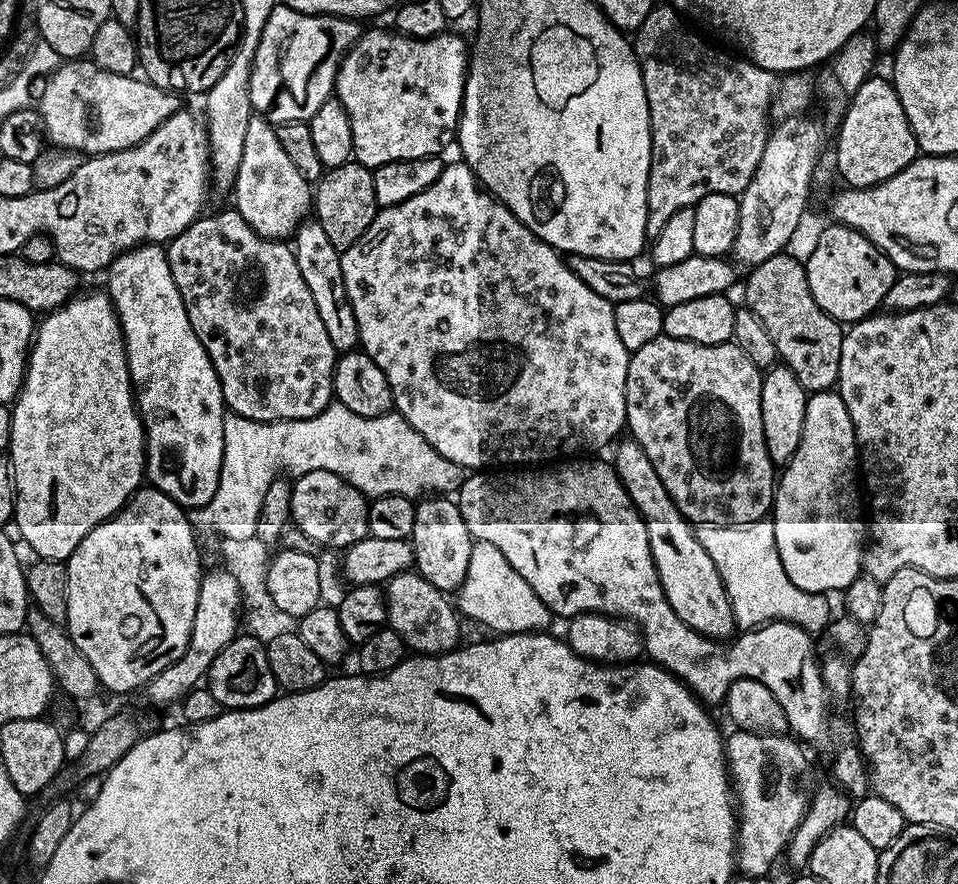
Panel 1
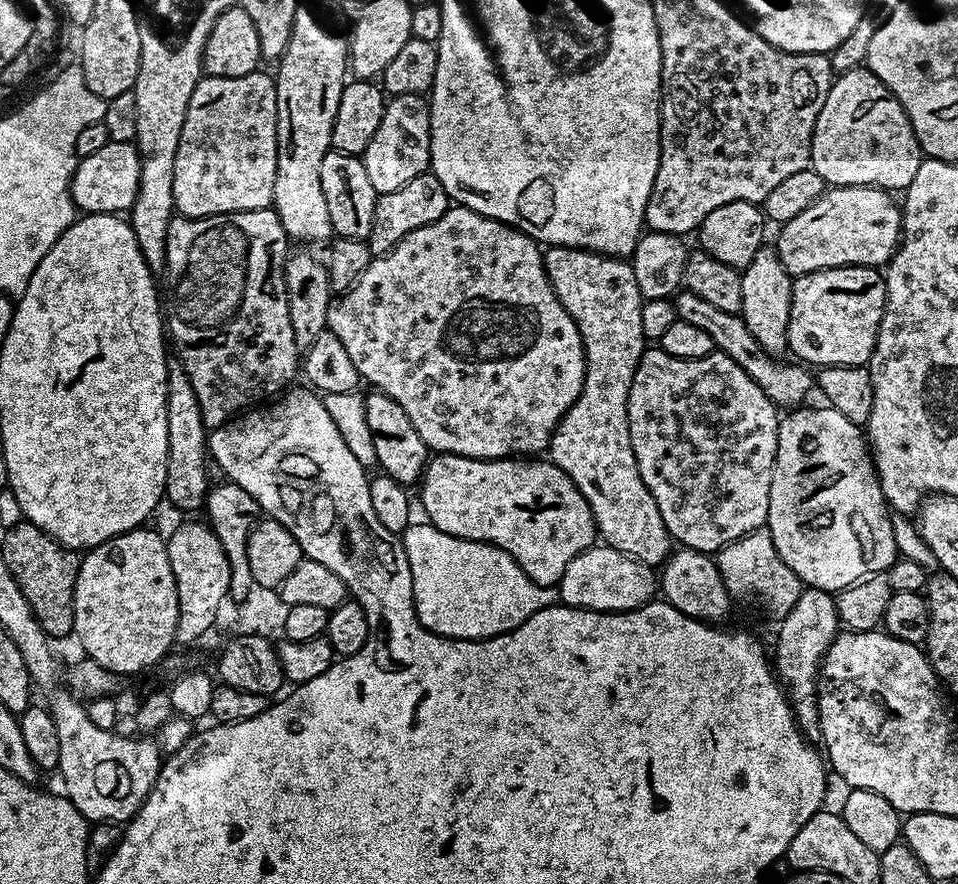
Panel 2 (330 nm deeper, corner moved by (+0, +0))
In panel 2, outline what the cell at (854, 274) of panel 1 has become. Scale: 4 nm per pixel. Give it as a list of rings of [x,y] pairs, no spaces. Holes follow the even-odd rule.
[[[851,264],[795,277],[788,323],[788,352],[808,366],[867,365],[876,345],[885,302],[884,278],[875,268]]]

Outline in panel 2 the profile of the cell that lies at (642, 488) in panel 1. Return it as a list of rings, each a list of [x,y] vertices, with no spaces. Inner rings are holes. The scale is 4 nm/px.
[[[549,247],[544,252],[544,269],[556,299],[566,306],[570,318],[578,326],[584,348],[584,382],[578,398],[570,410],[561,418],[552,433],[548,447],[551,463],[558,465],[575,482],[579,492],[587,500],[594,514],[597,533],[609,548],[625,552],[643,564],[663,565],[674,551],[674,541],[658,514],[658,506],[646,490],[641,475],[638,474],[637,459],[630,444],[628,395],[638,366],[644,353],[646,341],[642,334],[642,306],[645,299],[638,290],[634,270],[627,259],[602,256],[598,252],[588,252],[584,248]]]

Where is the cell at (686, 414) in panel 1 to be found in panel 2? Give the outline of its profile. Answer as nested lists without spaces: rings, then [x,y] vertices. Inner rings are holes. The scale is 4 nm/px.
[[[658,346],[645,347],[638,366],[634,370],[634,378],[628,395],[630,444],[633,447],[634,458],[637,459],[638,474],[641,475],[646,490],[650,490],[658,506],[658,514],[662,514],[662,522],[666,522],[666,530],[677,545],[715,554],[730,542],[750,534],[756,528],[767,525],[770,510],[770,482],[774,474],[778,430],[781,422],[781,417],[776,416],[776,412],[778,413],[777,405],[773,404],[772,399],[760,389],[758,382],[754,382],[754,378],[750,378],[750,374],[746,374],[746,370],[742,370],[742,366],[738,366],[738,362],[734,362],[734,358],[730,358],[725,352],[713,350],[709,356],[687,360],[674,358]]]

